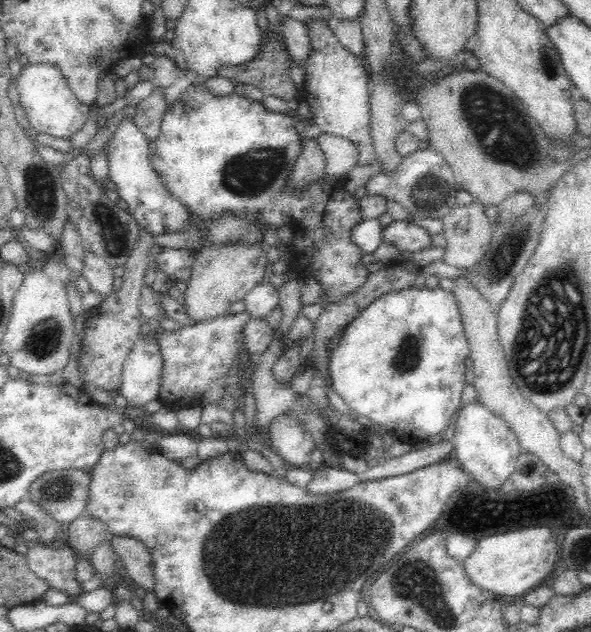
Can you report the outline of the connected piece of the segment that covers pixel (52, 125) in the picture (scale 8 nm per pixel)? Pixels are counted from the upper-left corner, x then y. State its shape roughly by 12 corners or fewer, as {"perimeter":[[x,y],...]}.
{"perimeter":[[28,63],[16,79],[31,129],[69,139],[89,105],[53,64]]}

